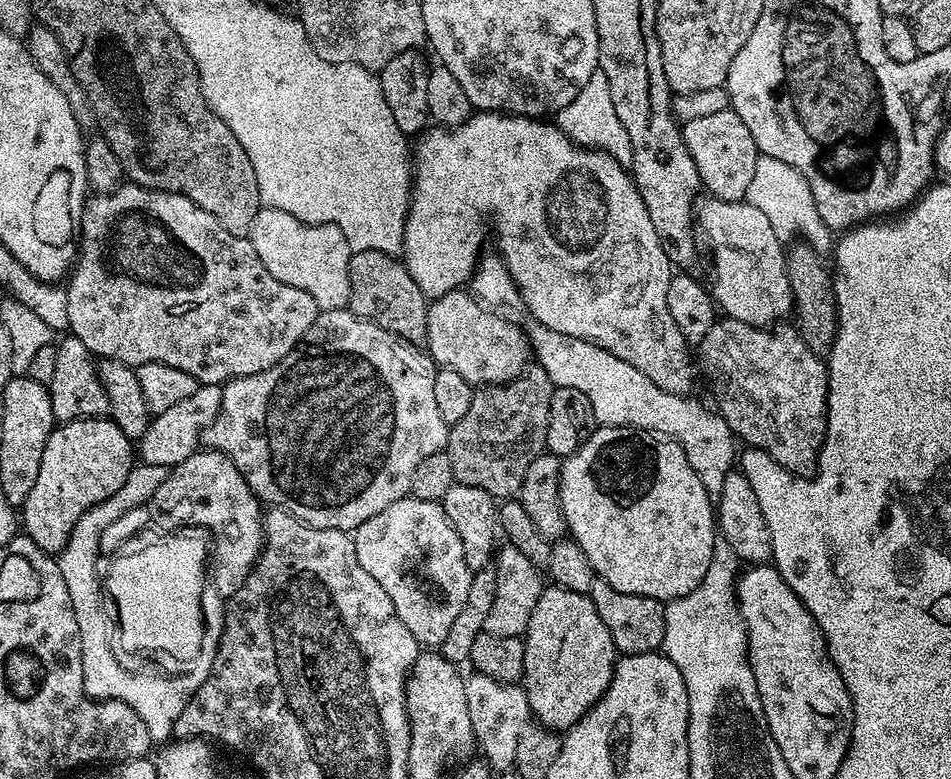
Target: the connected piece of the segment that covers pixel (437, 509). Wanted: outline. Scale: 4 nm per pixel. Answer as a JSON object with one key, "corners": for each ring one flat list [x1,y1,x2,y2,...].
{"corners":[[405,498,394,502,386,506,382,514,366,518,366,522,354,530,354,539,358,562,362,562,366,574,378,578,378,586,390,594,394,610,402,610,414,604,418,596,426,596,426,588,418,588,426,584,418,562,438,562,440,578,450,578,456,582,472,581,473,573,466,566,466,558,462,554,462,538,458,538,450,518,446,518,443,503,435,500]]}

